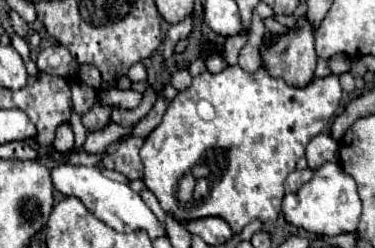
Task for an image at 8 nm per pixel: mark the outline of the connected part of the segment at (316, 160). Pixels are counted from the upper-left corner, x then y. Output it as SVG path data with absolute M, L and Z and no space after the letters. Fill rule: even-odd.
M329 135L313 137L309 141L307 153L305 153L309 167L317 169L317 167L321 167L327 161L337 161L337 149L339 149L337 141L333 141Z

